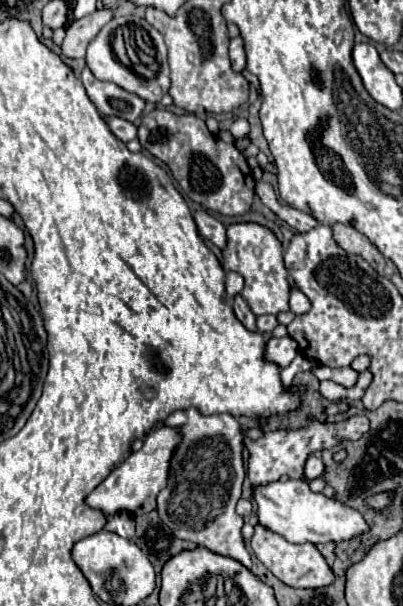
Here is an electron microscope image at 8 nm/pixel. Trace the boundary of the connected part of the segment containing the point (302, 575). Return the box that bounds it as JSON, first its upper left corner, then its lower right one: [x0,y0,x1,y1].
[251,525,333,587]

